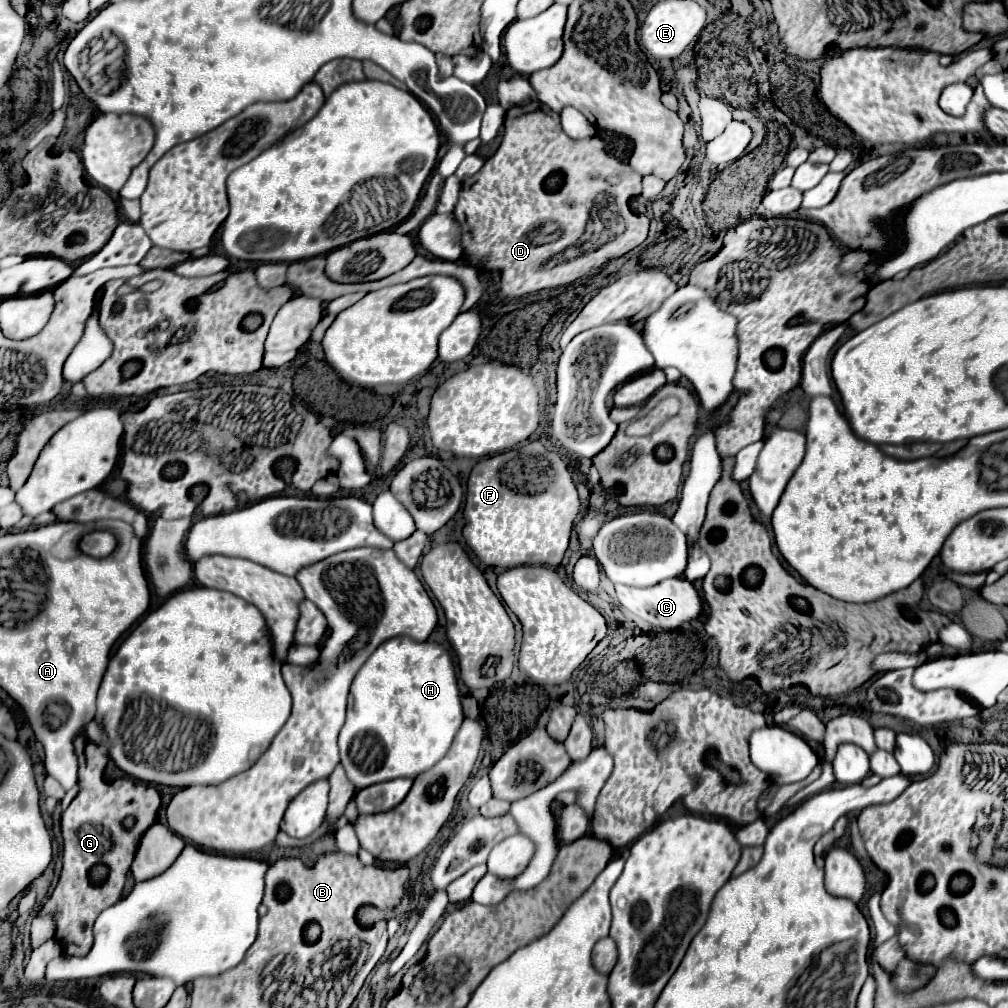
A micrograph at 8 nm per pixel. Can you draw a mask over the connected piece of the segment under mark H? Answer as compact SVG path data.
M406 636L390 638L358 670L348 698L346 724L340 730L338 746L342 766L356 790L394 778L416 778L430 770L448 752L460 724L464 720L461 697L458 696L456 674L448 650L432 642L414 642Z

